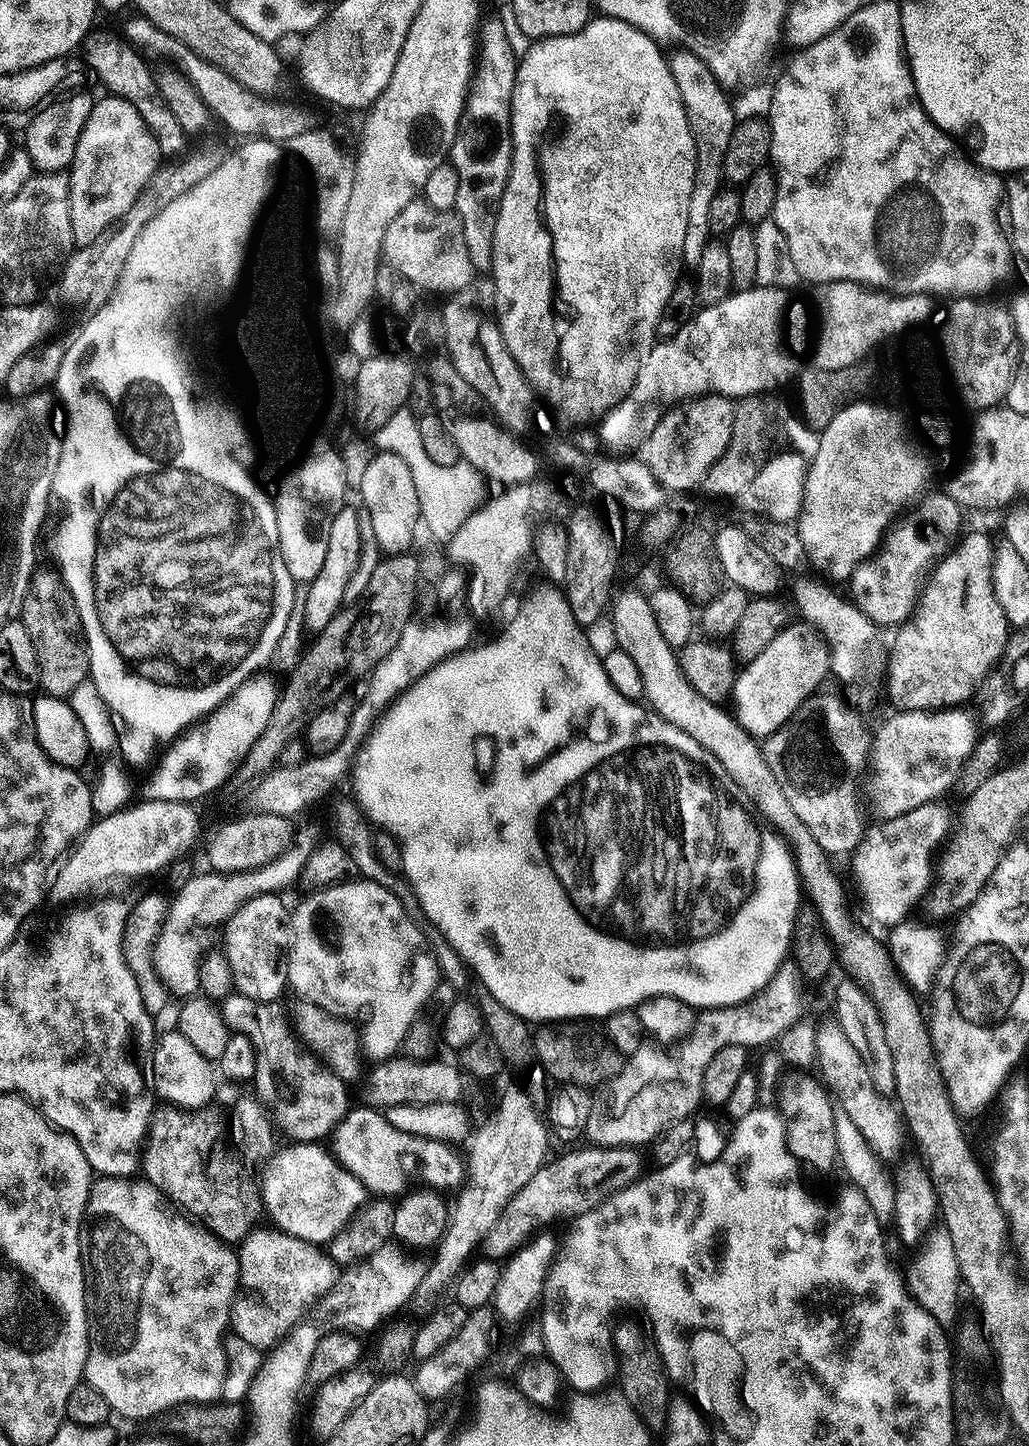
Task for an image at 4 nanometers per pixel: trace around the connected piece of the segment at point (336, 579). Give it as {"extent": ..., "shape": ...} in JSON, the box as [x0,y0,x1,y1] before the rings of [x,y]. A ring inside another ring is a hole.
{"extent":[305,505,361,634],"shape":[[[341,505],[329,519],[327,530],[326,553],[321,570],[315,575],[310,586],[306,601],[305,629],[312,634],[322,631],[333,620],[343,605],[346,584],[350,574],[357,569],[360,557],[361,539],[358,531],[358,510],[354,505]]]}

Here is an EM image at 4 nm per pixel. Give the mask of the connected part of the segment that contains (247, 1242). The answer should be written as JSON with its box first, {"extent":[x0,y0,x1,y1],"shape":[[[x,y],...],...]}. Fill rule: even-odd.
{"extent":[231,1226,338,1350],"shape":[[[257,1226],[245,1240],[238,1245],[240,1258],[240,1288],[236,1300],[232,1304],[231,1331],[238,1338],[250,1342],[250,1346],[261,1350],[271,1350],[292,1333],[292,1329],[305,1319],[304,1316],[313,1311],[320,1299],[336,1284],[338,1266],[328,1257],[327,1251],[319,1244],[311,1244],[302,1238],[294,1238],[290,1234],[275,1227]]]}

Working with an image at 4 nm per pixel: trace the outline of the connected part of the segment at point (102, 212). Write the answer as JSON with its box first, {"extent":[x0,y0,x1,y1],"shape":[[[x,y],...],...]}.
{"extent":[67,94,162,228],"shape":[[[109,94],[102,96],[101,100],[97,99],[93,103],[90,118],[86,118],[86,126],[82,126],[82,134],[78,138],[78,150],[74,150],[72,166],[67,173],[72,219],[77,225],[85,224],[88,228],[96,228],[99,224],[115,225],[123,221],[129,215],[127,212],[135,206],[135,200],[143,194],[144,187],[151,182],[156,167],[162,163],[158,142],[139,116],[138,110],[120,97]]]}

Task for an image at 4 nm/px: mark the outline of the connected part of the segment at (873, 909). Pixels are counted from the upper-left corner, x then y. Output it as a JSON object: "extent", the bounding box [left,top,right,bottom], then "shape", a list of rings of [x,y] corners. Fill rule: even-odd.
{"extent":[852,804,951,928],"shape":[[[924,804],[906,814],[895,816],[888,821],[880,822],[880,825],[865,831],[863,839],[852,853],[852,872],[854,880],[858,884],[860,896],[869,916],[880,924],[886,924],[888,928],[897,927],[902,924],[914,906],[927,897],[930,888],[924,884],[924,880],[934,880],[934,861],[928,857],[928,852],[934,851],[932,844],[942,844],[949,833],[944,828],[944,816],[951,813],[948,805],[944,812],[940,812],[940,805],[937,808],[927,808]]]}

